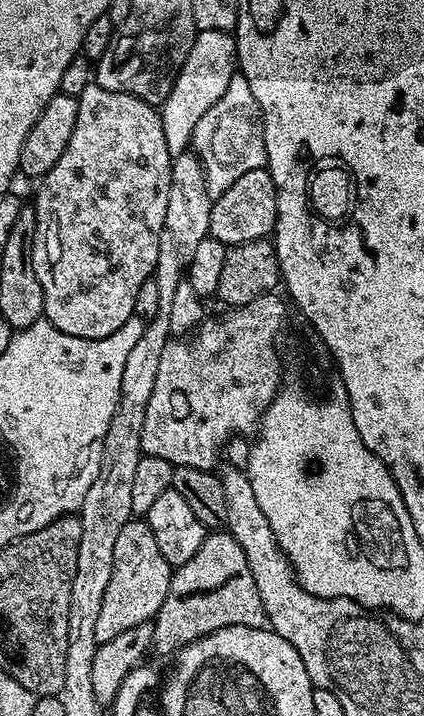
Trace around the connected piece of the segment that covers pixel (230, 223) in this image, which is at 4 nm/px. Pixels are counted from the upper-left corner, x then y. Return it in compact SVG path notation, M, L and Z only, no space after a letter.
M267 167L249 170L248 173L242 174L242 178L238 178L238 182L234 182L234 186L230 186L230 190L213 199L208 234L211 239L229 246L263 240L275 233L277 214L278 194L274 178Z

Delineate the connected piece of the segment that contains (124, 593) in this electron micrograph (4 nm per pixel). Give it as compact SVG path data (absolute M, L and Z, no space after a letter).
M147 519L128 520L115 539L110 586L106 586L102 611L98 614L98 623L94 629L96 643L110 642L110 638L116 637L117 634L155 620L162 602L166 602L166 590L170 590L173 571L172 565L166 562L166 558L162 558Z

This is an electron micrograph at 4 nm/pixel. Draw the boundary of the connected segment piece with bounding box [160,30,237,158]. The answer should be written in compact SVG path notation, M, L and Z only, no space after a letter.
M220 30L197 31L194 45L186 56L186 62L180 67L175 85L160 106L167 150L174 158L187 151L194 126L222 96L230 78L236 75L236 65L236 39L233 33Z

